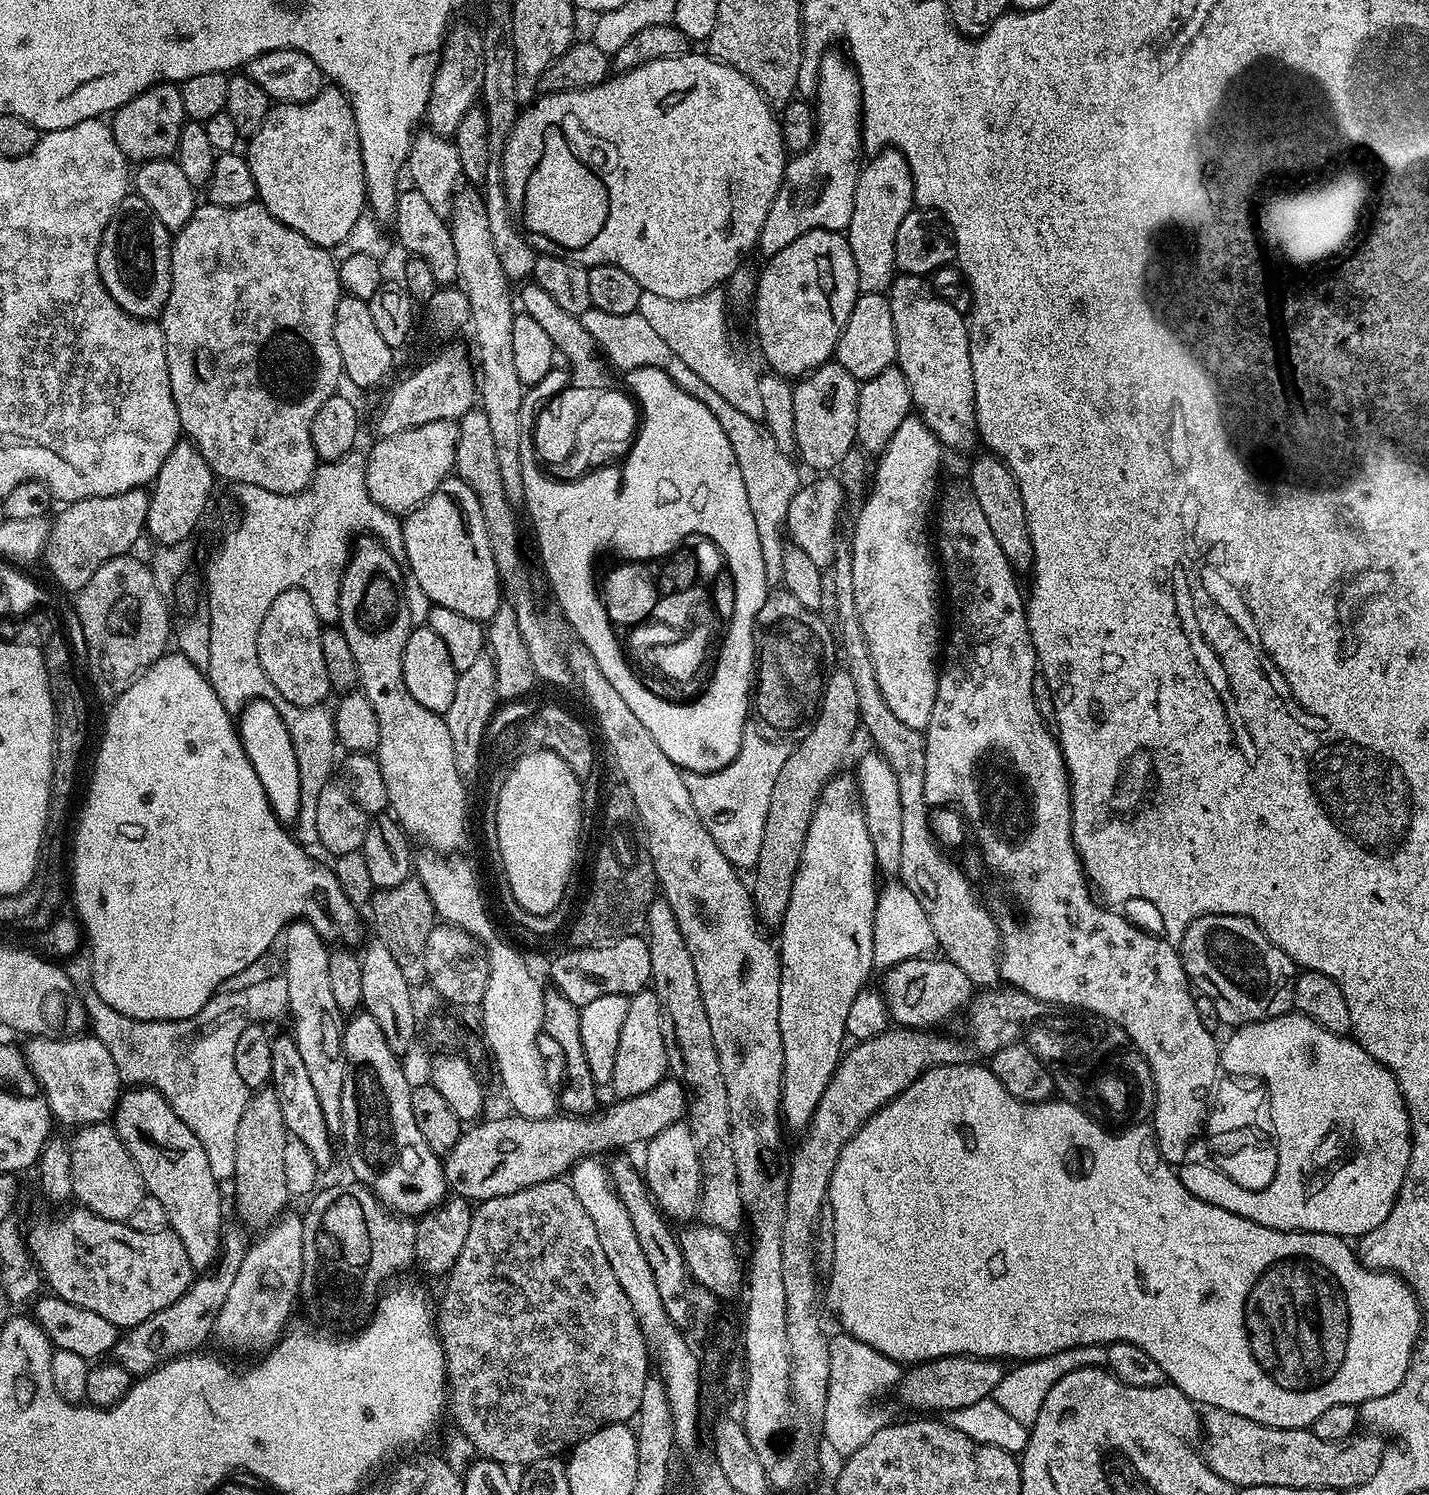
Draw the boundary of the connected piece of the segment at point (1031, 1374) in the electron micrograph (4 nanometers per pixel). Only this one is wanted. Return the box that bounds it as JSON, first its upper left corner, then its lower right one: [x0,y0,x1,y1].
[990,1344,1107,1428]

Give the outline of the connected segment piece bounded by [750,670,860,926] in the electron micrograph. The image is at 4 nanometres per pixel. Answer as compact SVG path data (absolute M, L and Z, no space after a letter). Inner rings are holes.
M843 670L829 671L816 719L799 737L797 744L800 745L789 751L786 762L782 762L782 770L778 770L778 778L774 778L774 790L770 790L770 810L766 810L758 862L754 869L756 877L750 880L752 905L756 907L756 919L761 925L779 926L784 922L786 906L790 906L790 890L794 890L794 878L816 804L829 780L841 771L840 763L852 744L852 735L859 728L854 681Z

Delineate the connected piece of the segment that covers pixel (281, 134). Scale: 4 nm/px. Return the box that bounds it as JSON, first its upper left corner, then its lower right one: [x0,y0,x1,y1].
[246,87,366,250]

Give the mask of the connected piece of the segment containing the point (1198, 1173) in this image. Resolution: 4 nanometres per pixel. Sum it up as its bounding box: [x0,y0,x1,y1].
[1186,1028,1412,1238]

